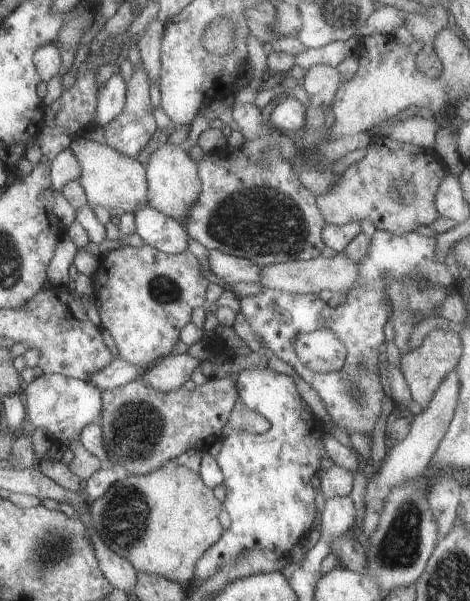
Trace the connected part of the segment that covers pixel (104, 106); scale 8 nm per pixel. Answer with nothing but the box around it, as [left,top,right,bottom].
[93,74,127,127]

